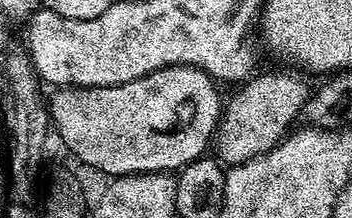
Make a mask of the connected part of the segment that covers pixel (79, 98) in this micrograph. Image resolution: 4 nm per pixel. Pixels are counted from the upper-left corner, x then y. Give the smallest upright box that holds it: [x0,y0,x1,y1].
[47,66,223,179]

